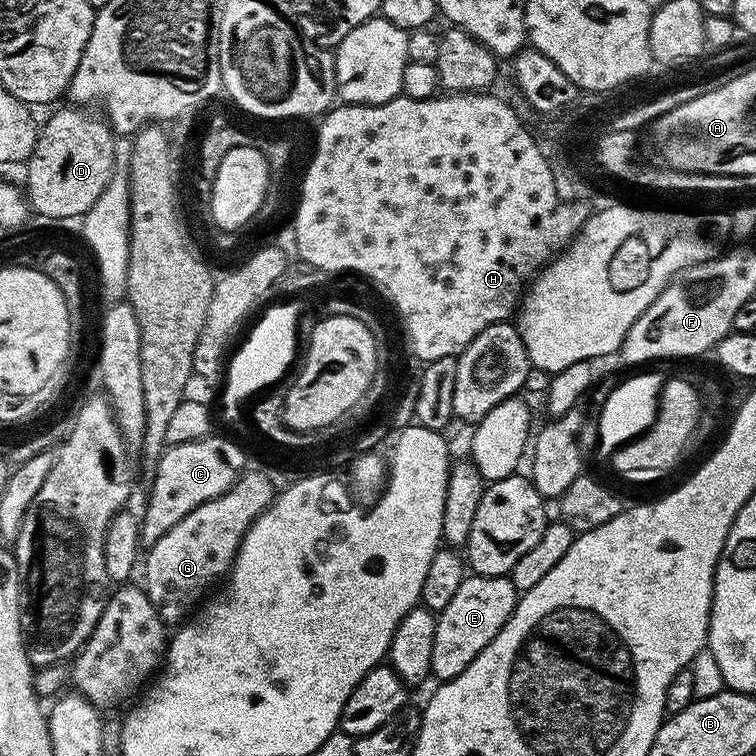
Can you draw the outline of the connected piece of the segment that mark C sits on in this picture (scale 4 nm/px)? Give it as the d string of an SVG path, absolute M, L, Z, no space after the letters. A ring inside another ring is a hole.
M210 434L198 440L169 445L165 449L159 460L154 482L148 488L147 508L140 518L139 543L143 547L151 547L190 510L196 509L205 501L221 496L233 487L239 471L247 463L247 453L237 441L228 438Z

